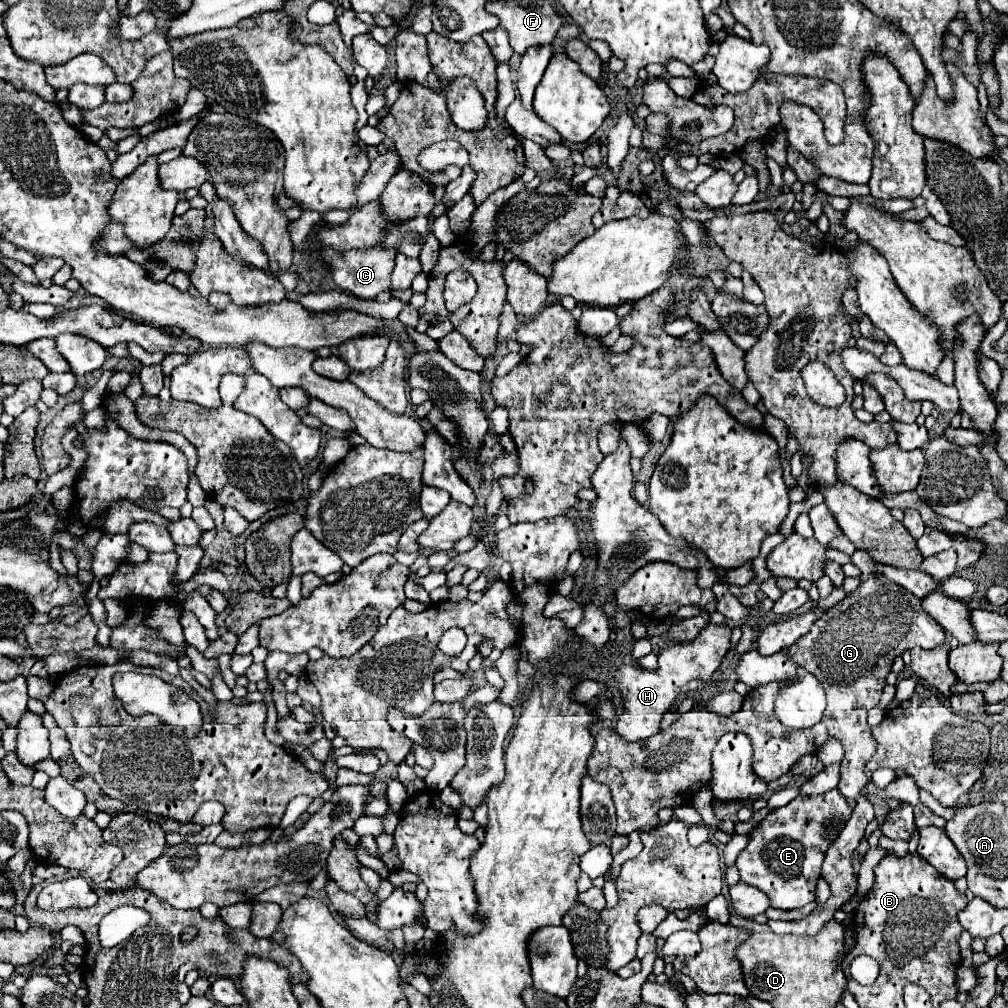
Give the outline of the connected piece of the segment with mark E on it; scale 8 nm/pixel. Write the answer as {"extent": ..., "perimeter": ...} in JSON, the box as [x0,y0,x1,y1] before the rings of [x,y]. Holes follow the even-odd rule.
{"extent":[736,789,854,909],"perimeter":[[[832,789],[816,797],[796,797],[786,807],[770,811],[750,833],[748,847],[736,859],[740,881],[764,891],[776,909],[800,909],[808,905],[814,901],[824,853],[838,837],[838,825],[852,815],[854,805],[840,797],[838,789]],[[826,821],[834,827],[824,827]]]}

